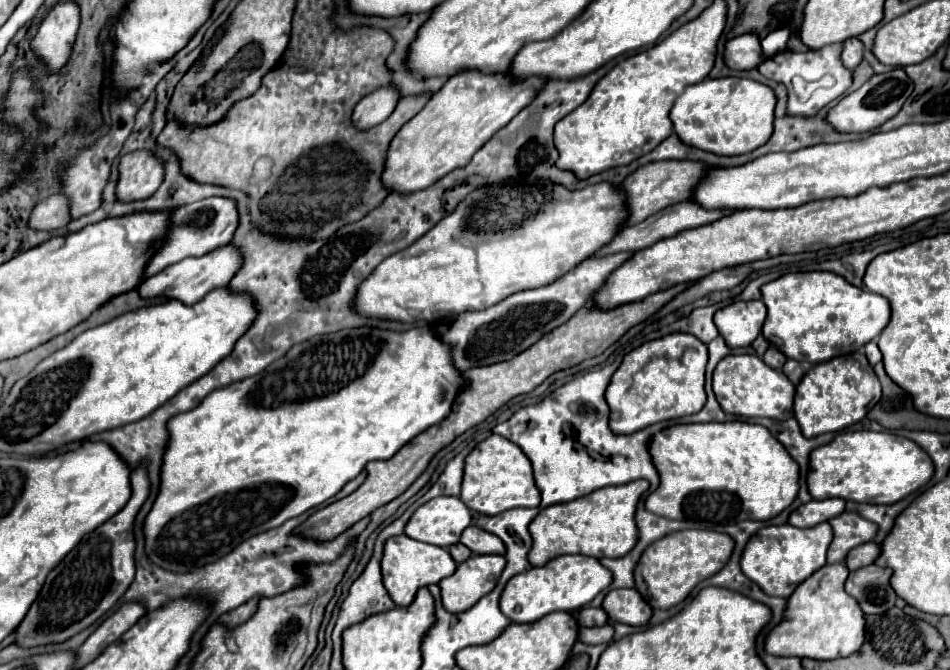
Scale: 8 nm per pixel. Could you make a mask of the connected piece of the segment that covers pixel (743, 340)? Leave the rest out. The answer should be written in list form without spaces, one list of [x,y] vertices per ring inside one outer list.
[[[762,300],[734,302],[714,314],[714,324],[730,348],[750,346],[766,320],[766,306]]]

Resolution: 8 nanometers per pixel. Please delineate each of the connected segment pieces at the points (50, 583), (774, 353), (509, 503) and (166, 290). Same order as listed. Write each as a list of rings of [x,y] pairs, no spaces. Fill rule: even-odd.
[[[144,466],[130,474],[132,498],[108,522],[86,534],[80,544],[66,554],[66,558],[48,574],[40,596],[30,606],[24,620],[14,630],[14,644],[20,648],[34,648],[46,644],[60,644],[76,636],[104,616],[128,590],[134,580],[134,516],[148,498],[148,478]]]
[[[768,348],[766,350],[766,354],[762,356],[762,360],[768,364],[768,366],[772,366],[774,370],[782,370],[782,366],[784,366],[784,362],[788,360],[780,350],[776,350],[776,348]]]
[[[494,434],[466,456],[460,498],[470,510],[494,516],[510,508],[536,508],[540,504],[540,490],[534,484],[528,456],[514,442]]]
[[[226,244],[226,246],[220,246],[214,252],[208,252],[200,258],[188,258],[188,260],[168,266],[166,270],[162,270],[156,276],[142,282],[138,286],[138,294],[142,298],[164,296],[164,298],[176,298],[186,304],[196,304],[208,292],[212,292],[216,288],[224,288],[226,282],[230,280],[230,274],[234,274],[234,270],[238,270],[238,252],[234,252],[234,248],[230,244]]]

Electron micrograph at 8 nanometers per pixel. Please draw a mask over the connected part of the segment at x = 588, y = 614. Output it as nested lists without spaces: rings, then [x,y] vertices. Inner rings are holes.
[[[582,608],[576,614],[576,620],[580,626],[602,626],[608,622],[608,616],[602,608]]]

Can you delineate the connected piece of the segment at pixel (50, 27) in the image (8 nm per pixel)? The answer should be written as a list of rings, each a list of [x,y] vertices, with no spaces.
[[[74,2],[56,4],[40,24],[32,48],[48,64],[48,72],[58,72],[66,64],[78,32],[78,24],[80,14]]]

